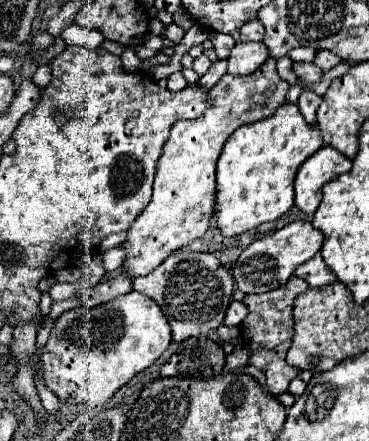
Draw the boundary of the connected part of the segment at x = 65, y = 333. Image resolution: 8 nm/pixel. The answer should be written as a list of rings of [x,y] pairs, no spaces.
[[[127,292],[95,308],[63,312],[49,334],[41,356],[47,388],[65,402],[81,402],[89,408],[105,404],[117,388],[137,372],[151,366],[171,342],[171,328],[155,304],[139,292]]]

